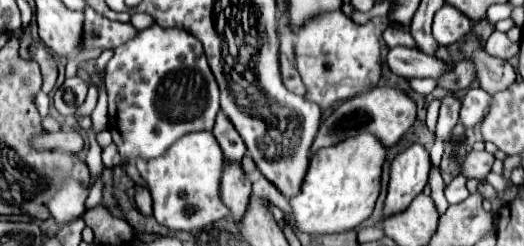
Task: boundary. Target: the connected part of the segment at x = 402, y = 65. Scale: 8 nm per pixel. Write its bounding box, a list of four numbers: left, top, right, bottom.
[386,47,452,77]

